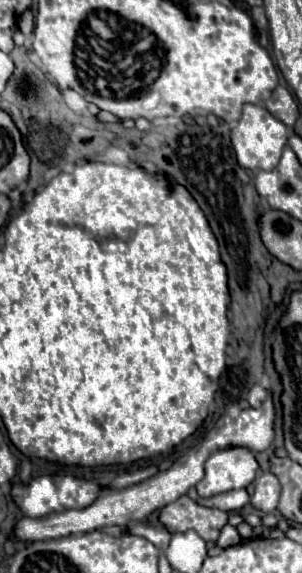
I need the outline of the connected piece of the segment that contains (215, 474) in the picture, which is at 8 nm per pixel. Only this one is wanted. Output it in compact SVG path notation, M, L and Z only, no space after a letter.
M223 448L213 452L205 462L205 478L197 484L203 498L247 488L257 478L259 464L249 448Z

